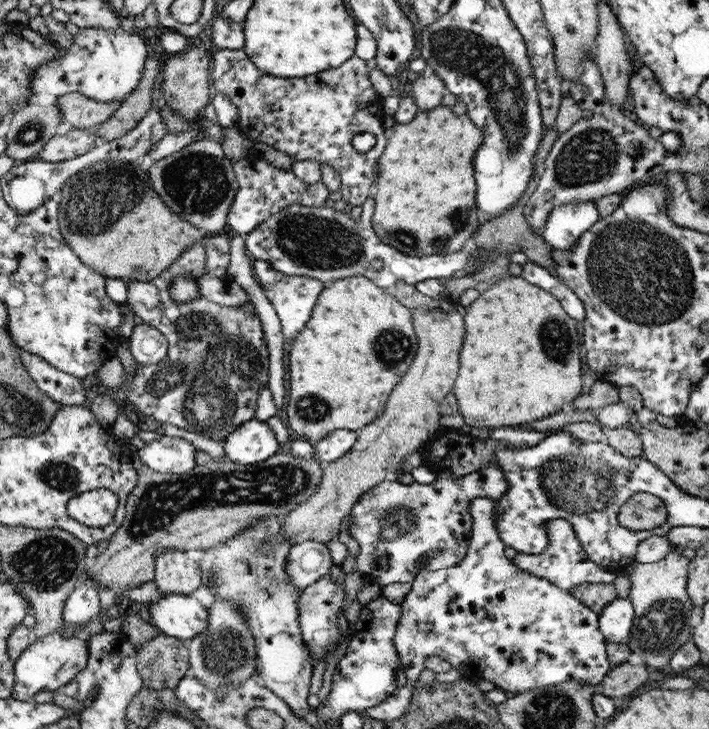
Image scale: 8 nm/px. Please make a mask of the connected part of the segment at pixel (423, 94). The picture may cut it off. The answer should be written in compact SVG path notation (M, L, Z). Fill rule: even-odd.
M430 72L413 76L412 97L419 110L429 111L442 105L442 97L447 93L444 81Z

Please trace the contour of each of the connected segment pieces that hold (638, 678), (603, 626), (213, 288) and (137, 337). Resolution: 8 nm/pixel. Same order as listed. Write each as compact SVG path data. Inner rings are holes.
M628 661L611 666L599 685L599 691L610 698L624 698L638 690L648 680L651 669L646 664L632 665Z
M618 597L602 610L598 627L608 643L626 644L634 618L635 612L630 600Z
M202 275L198 277L200 296L206 300L216 302L222 306L232 306L232 308L242 309L251 304L250 297L244 287L236 283L229 275L222 278L216 276Z
M144 322L136 324L128 340L136 364L156 364L167 356L169 345L164 333Z

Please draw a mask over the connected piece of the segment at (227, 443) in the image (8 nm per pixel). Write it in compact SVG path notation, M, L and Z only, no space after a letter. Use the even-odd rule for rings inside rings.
M255 419L242 423L222 441L224 460L245 465L268 460L280 448L272 429Z

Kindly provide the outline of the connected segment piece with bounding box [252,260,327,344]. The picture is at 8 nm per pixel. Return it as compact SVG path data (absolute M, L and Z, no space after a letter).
M255 260L252 273L255 275L260 288L264 291L264 296L268 298L268 302L277 312L285 342L292 344L309 322L312 309L317 301L317 295L324 290L327 283L309 276L290 276L287 273L280 272L267 260Z

